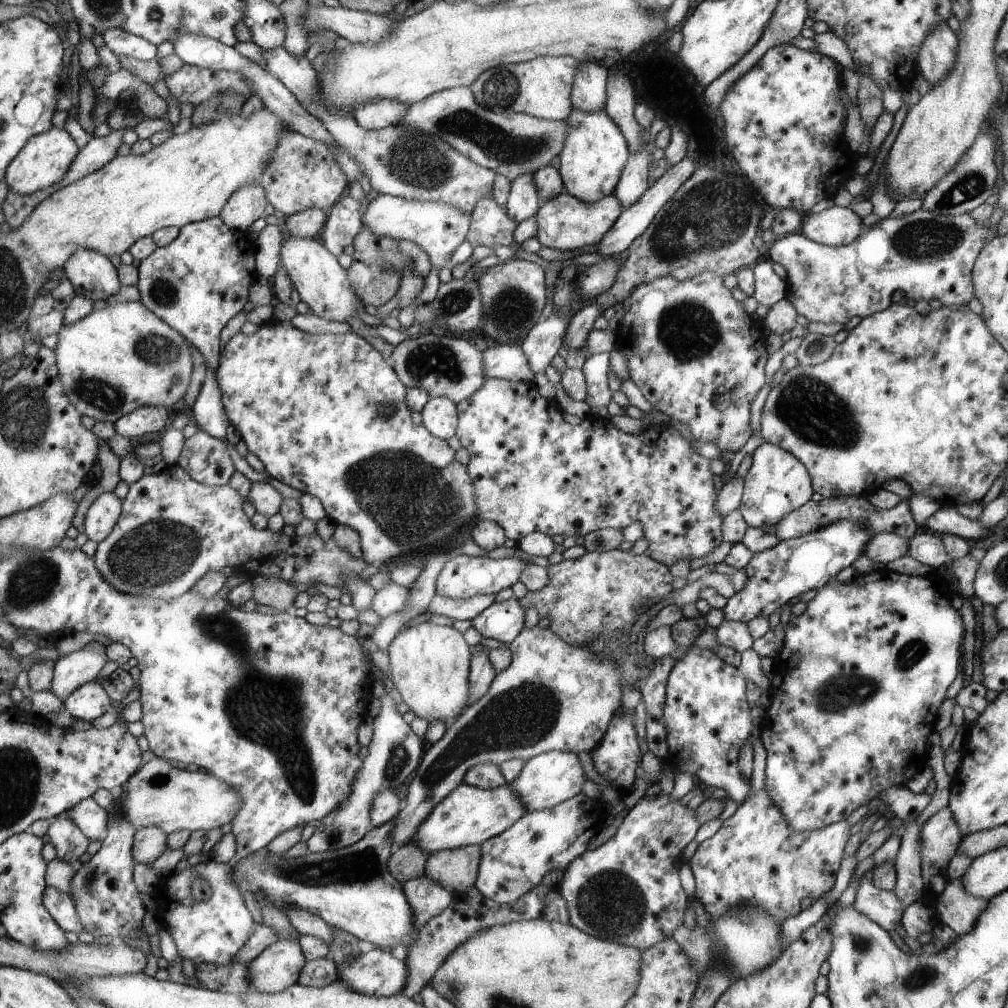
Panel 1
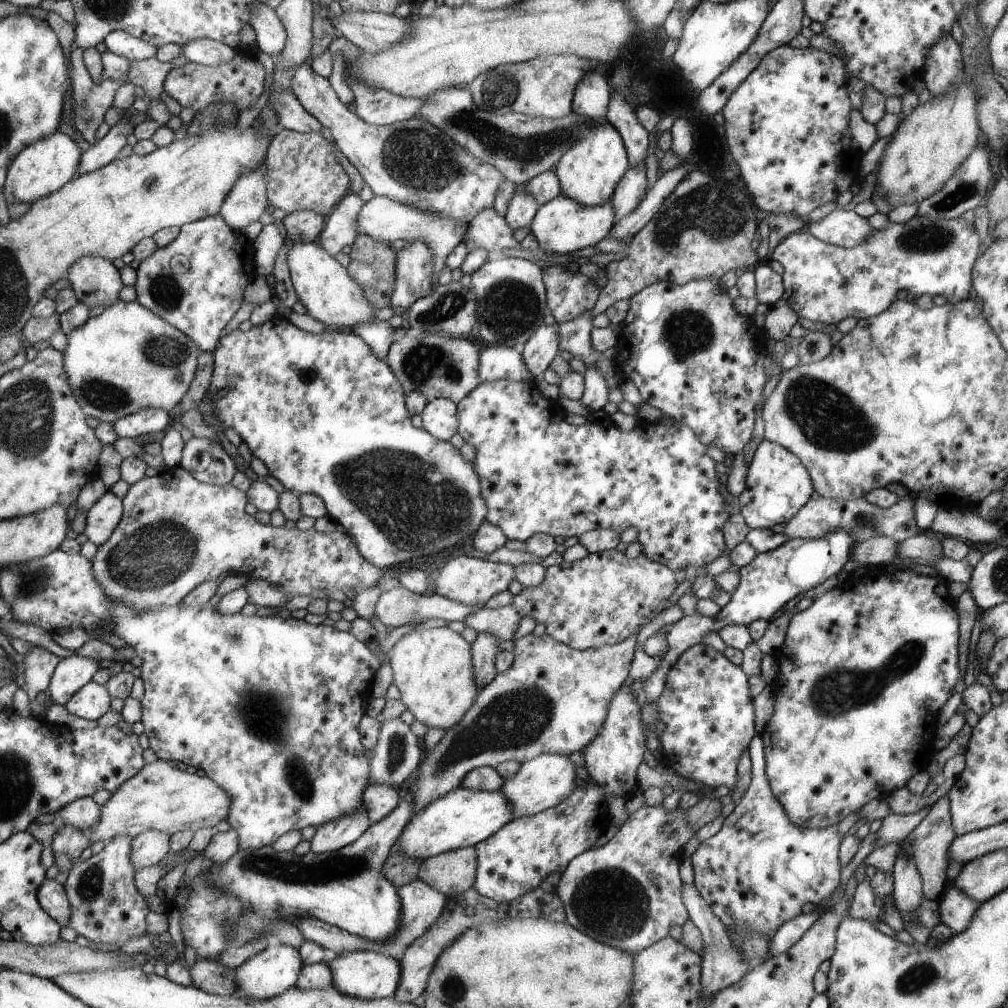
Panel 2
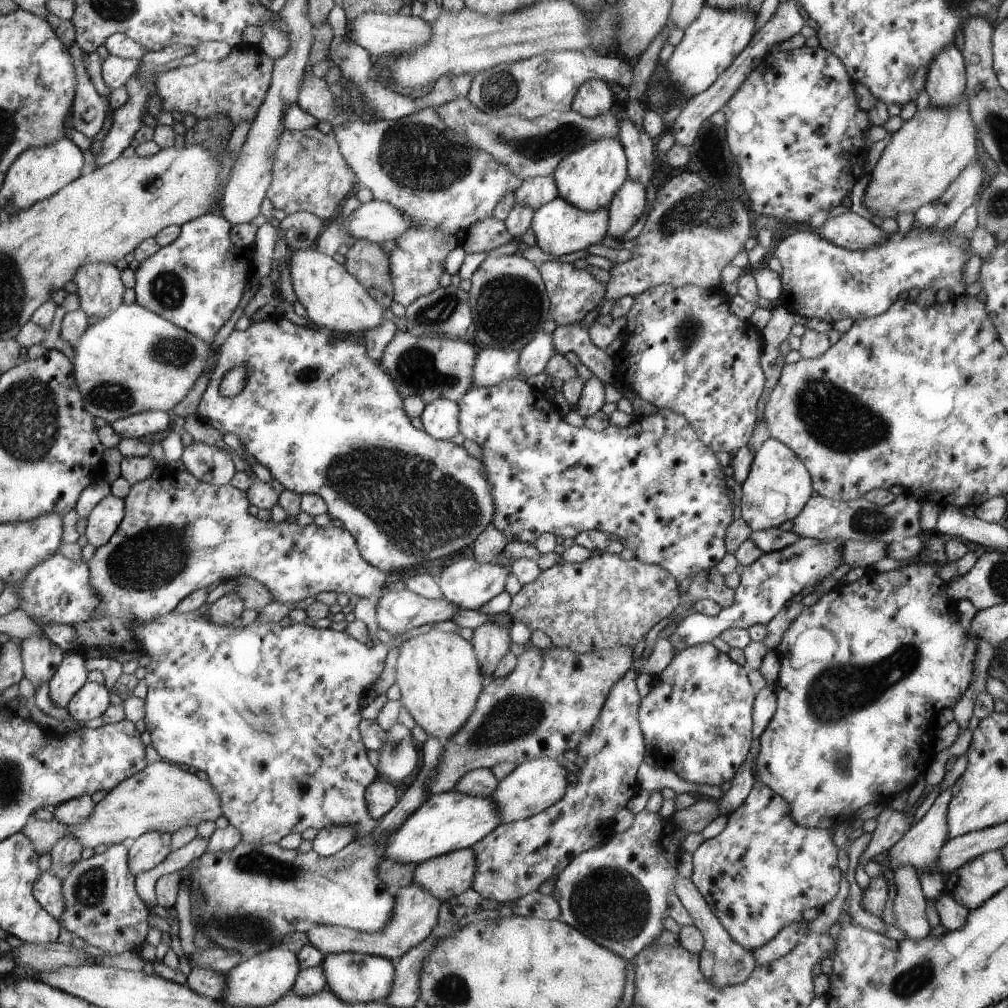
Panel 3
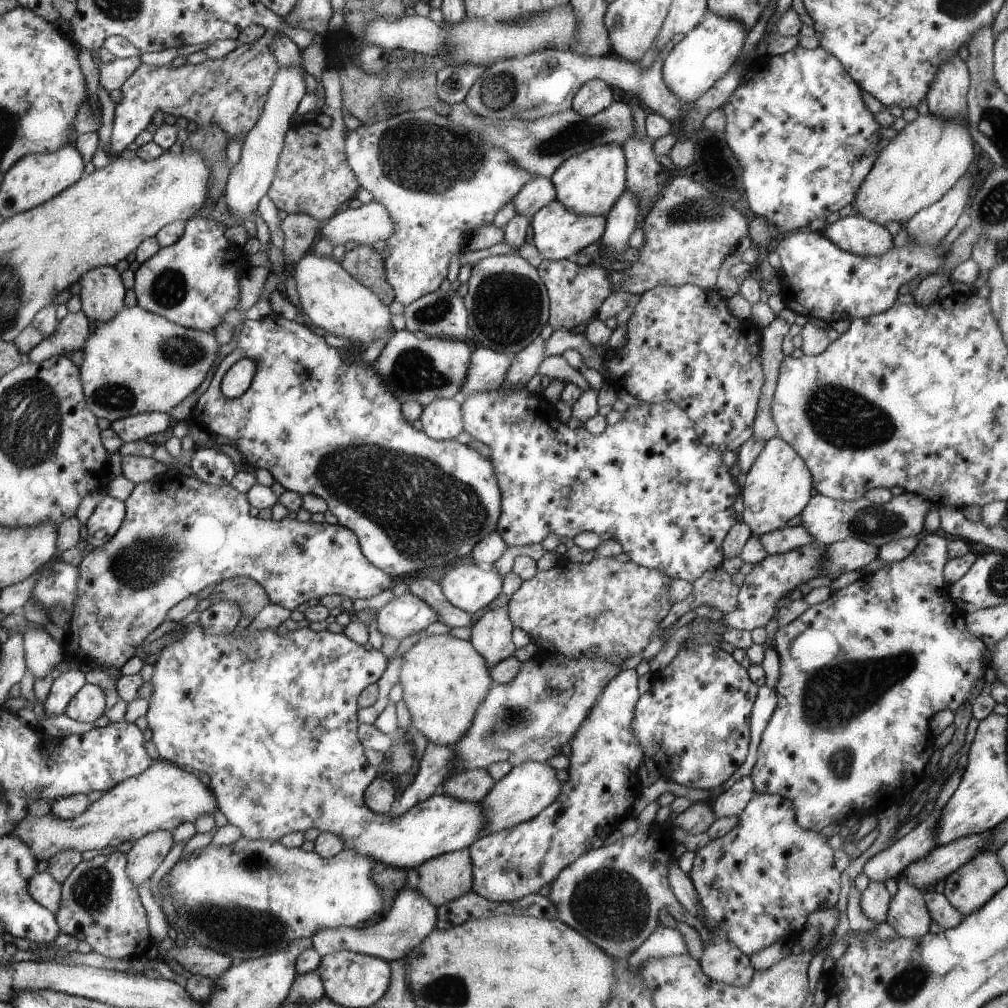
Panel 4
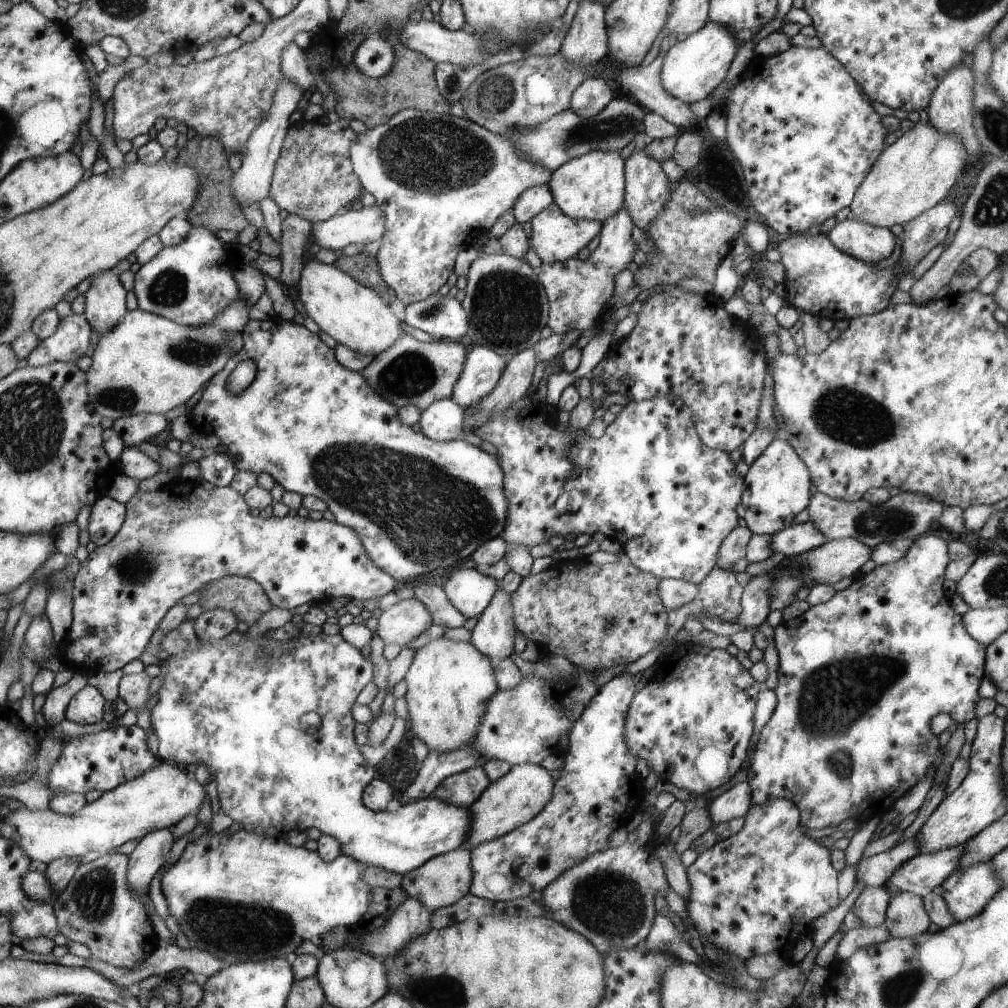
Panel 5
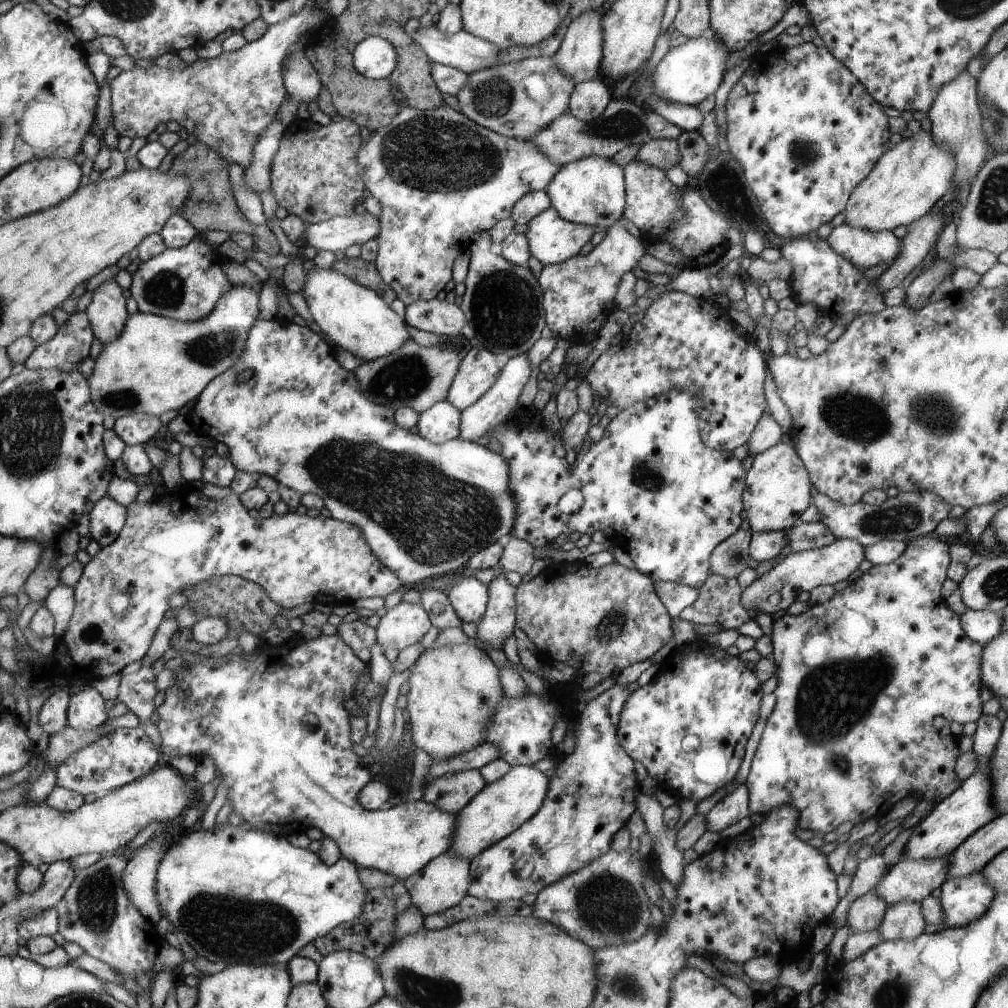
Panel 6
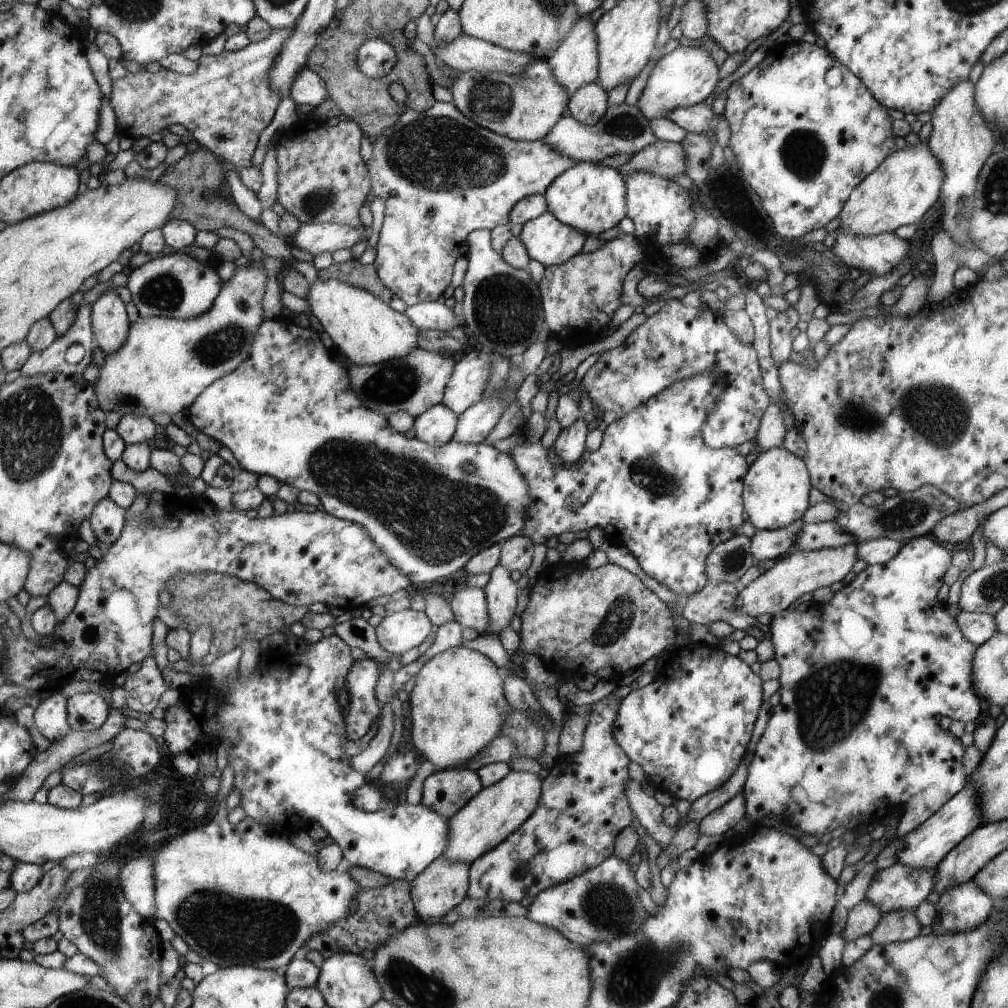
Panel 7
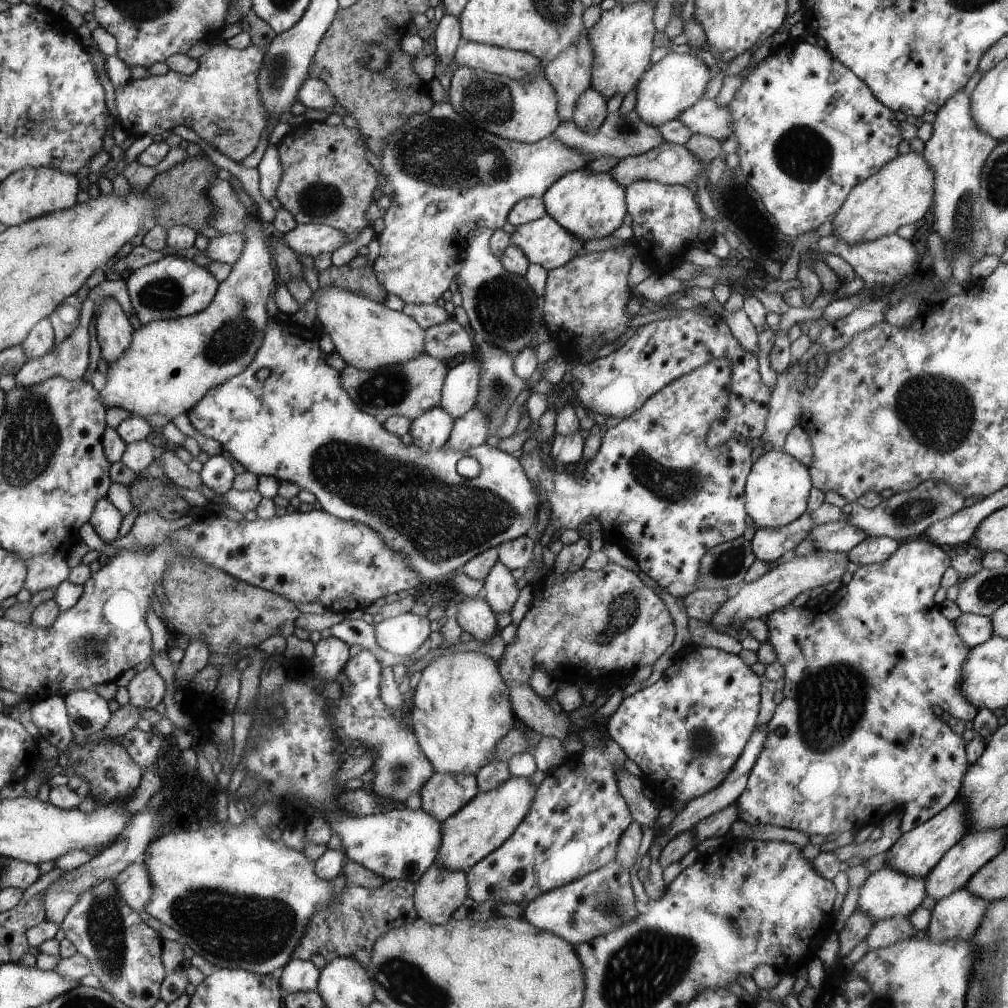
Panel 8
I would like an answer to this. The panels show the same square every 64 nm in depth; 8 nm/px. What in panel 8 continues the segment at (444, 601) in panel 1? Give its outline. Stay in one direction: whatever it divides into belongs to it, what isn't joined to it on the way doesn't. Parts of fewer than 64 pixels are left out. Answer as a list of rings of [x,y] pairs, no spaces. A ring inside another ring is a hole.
[[[410,611],[395,617],[384,618],[381,622],[374,624],[377,646],[381,650],[386,650],[389,654],[407,657],[413,654],[427,640],[429,636],[429,621],[427,617],[414,616]]]

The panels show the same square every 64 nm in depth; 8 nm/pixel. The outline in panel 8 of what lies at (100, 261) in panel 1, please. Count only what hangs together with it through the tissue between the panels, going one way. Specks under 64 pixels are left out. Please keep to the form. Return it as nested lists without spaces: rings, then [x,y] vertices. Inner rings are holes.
[[[111,297],[105,299],[97,314],[96,335],[100,354],[110,366],[125,358],[132,344],[131,324],[127,322],[126,312],[122,303]]]

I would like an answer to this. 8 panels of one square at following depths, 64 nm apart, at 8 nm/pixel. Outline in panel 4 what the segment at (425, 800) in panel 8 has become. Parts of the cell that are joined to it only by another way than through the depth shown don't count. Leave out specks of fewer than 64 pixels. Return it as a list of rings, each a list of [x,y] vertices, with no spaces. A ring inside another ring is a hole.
[[[468,769],[449,776],[436,792],[461,801],[479,803],[495,783],[496,780],[486,769]]]

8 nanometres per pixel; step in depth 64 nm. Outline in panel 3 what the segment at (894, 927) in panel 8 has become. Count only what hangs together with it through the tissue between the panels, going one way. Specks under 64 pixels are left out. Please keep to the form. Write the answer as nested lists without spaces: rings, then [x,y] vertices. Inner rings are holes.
[[[913,865],[901,866],[893,873],[895,897],[892,903],[894,927],[913,940],[921,940],[929,934],[925,916],[927,899],[920,890],[920,880]]]

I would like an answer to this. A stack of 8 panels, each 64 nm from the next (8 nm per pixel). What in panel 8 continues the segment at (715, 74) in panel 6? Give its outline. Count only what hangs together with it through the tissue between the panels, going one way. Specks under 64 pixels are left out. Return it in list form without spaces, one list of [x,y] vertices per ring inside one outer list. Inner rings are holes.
[[[673,48],[659,61],[651,64],[640,77],[639,84],[636,85],[633,110],[649,126],[661,126],[664,122],[675,120],[702,98],[705,86],[712,76],[711,70],[697,55],[690,55],[685,49]]]

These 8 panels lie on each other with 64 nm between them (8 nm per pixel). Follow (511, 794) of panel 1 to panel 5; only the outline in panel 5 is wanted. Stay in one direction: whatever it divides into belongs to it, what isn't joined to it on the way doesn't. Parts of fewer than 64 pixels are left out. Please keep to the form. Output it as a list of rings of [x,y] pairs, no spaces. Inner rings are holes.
[[[323,633],[317,636],[305,636],[298,634],[295,638],[286,642],[278,642],[265,638],[265,634],[248,640],[240,640],[235,644],[229,644],[225,638],[203,641],[197,639],[197,646],[193,650],[177,652],[169,655],[163,664],[158,668],[158,677],[161,686],[157,690],[157,702],[149,711],[150,727],[153,729],[159,745],[157,746],[157,757],[159,760],[175,764],[179,768],[185,768],[193,764],[205,766],[210,779],[217,785],[217,795],[220,803],[220,810],[228,816],[232,822],[240,825],[240,829],[248,831],[253,835],[264,835],[273,839],[281,838],[293,829],[305,832],[309,828],[315,828],[319,833],[337,840],[340,843],[340,853],[349,856],[362,863],[364,866],[375,866],[403,876],[406,873],[424,865],[426,861],[448,851],[462,847],[468,837],[469,826],[472,825],[472,812],[469,807],[459,807],[435,797],[426,797],[409,802],[399,809],[386,811],[371,811],[363,804],[362,794],[365,780],[373,777],[374,768],[368,766],[359,752],[356,744],[355,727],[356,722],[351,717],[351,707],[355,696],[361,692],[361,688],[373,679],[375,664],[370,656],[363,656],[360,650],[348,644],[339,634],[325,636]],[[315,712],[321,717],[321,725],[315,730],[301,730],[299,718],[305,713]]]

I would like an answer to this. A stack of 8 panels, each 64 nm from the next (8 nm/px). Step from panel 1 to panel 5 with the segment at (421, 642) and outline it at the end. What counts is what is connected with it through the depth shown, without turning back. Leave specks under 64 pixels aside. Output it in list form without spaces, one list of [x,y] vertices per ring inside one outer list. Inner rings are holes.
[[[442,637],[432,639],[427,645],[415,650],[411,663],[402,677],[407,689],[404,698],[407,702],[411,730],[428,750],[446,752],[469,745],[475,737],[477,726],[483,718],[488,702],[498,690],[493,664],[470,643]]]

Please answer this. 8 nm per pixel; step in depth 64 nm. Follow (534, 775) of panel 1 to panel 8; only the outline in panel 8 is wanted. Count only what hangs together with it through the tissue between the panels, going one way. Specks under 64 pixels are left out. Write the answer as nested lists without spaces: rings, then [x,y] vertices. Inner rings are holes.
[[[509,775],[509,778],[503,784],[499,784],[497,788],[476,794],[467,805],[456,810],[455,814],[452,814],[451,817],[441,823],[443,837],[441,838],[440,850],[436,856],[436,863],[439,866],[443,866],[443,868],[447,868],[447,870],[467,871],[482,858],[491,854],[493,850],[499,848],[504,841],[507,841],[512,836],[516,826],[527,816],[531,809],[532,801],[535,800],[537,787],[533,784],[532,778]]]

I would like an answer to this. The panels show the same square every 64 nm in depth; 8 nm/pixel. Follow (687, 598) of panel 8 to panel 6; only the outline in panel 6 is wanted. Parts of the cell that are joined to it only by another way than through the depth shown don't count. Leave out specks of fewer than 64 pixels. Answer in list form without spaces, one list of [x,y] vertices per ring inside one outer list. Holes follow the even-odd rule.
[[[711,573],[698,589],[695,602],[679,612],[679,619],[697,625],[719,625],[723,629],[737,629],[752,620],[740,604],[740,588],[735,577],[724,578]]]

